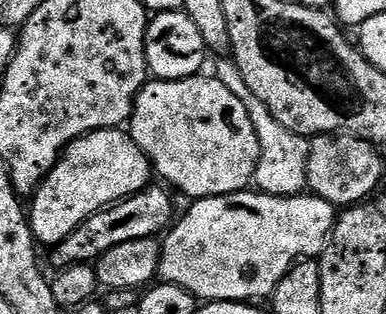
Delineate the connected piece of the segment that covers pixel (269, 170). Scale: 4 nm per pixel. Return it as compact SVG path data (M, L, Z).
M226 58L222 60L214 70L218 81L226 87L248 110L249 118L256 129L257 138L260 139L260 159L257 161L257 171L254 173L255 186L263 193L270 193L274 197L290 197L301 194L307 188L307 163L308 151L310 150L309 138L302 137L296 132L288 131L275 118L268 107L256 98L244 83L243 76L233 60Z

